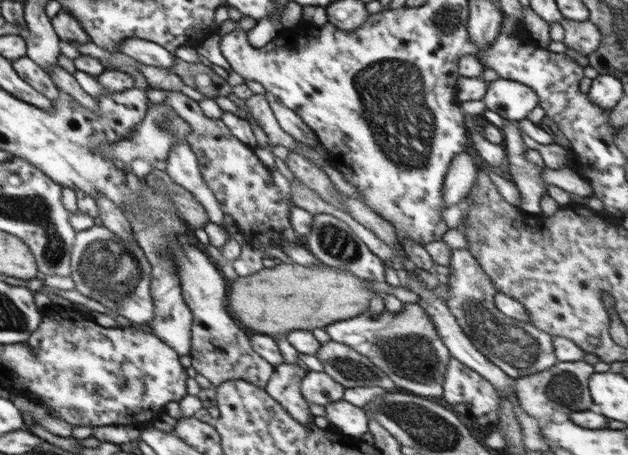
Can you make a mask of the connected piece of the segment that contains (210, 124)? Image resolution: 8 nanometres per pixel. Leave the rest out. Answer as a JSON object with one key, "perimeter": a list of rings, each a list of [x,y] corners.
{"perimeter":[[[167,90],[164,104],[170,105],[171,109],[191,126],[190,133],[186,135],[186,141],[199,162],[200,174],[209,189],[213,191],[213,195],[217,198],[221,209],[235,220],[234,225],[239,228],[243,235],[245,246],[241,249],[240,257],[232,262],[232,267],[235,268],[237,276],[249,276],[255,271],[261,271],[264,267],[263,259],[266,258],[265,253],[263,253],[265,249],[270,247],[283,249],[285,246],[302,245],[299,235],[293,231],[291,221],[289,221],[290,201],[279,194],[279,189],[273,182],[272,173],[255,154],[254,149],[237,139],[221,118],[207,117],[203,114],[198,101],[189,98],[180,91]]]}

